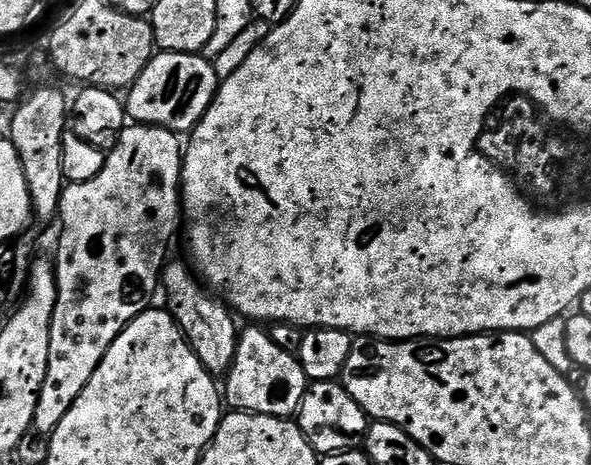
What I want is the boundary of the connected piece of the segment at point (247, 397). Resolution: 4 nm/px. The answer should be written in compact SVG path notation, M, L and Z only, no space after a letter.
M257 324L240 331L235 360L223 382L223 398L234 411L243 414L262 414L272 418L292 419L301 409L301 401L311 383L303 372L296 354L279 348L268 329Z

